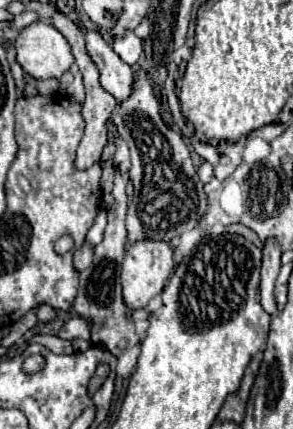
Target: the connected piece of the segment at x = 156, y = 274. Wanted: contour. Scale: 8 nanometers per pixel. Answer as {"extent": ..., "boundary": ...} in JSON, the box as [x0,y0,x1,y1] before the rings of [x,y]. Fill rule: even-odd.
{"extent":[121,240,175,310],"boundary":[[[139,240],[129,244],[125,250],[123,260],[123,272],[121,272],[121,284],[123,284],[123,298],[125,304],[131,310],[145,308],[153,296],[157,296],[167,278],[173,274],[175,262],[173,262],[173,246],[169,242],[157,242],[157,240]]]}

